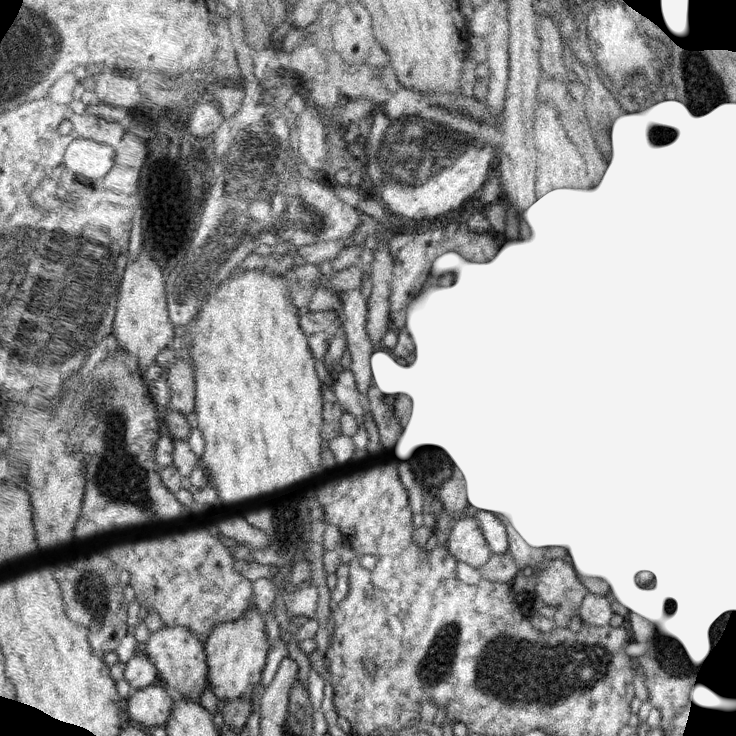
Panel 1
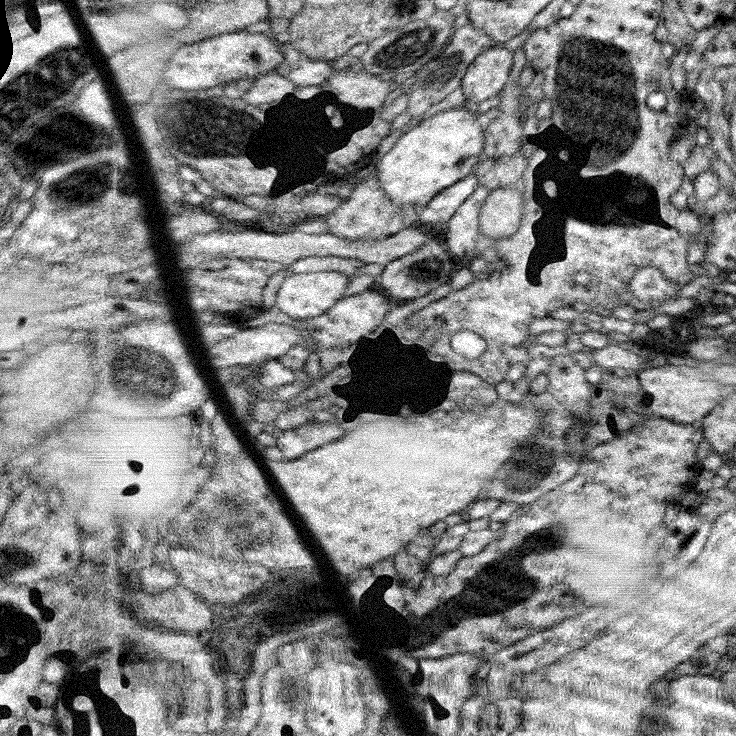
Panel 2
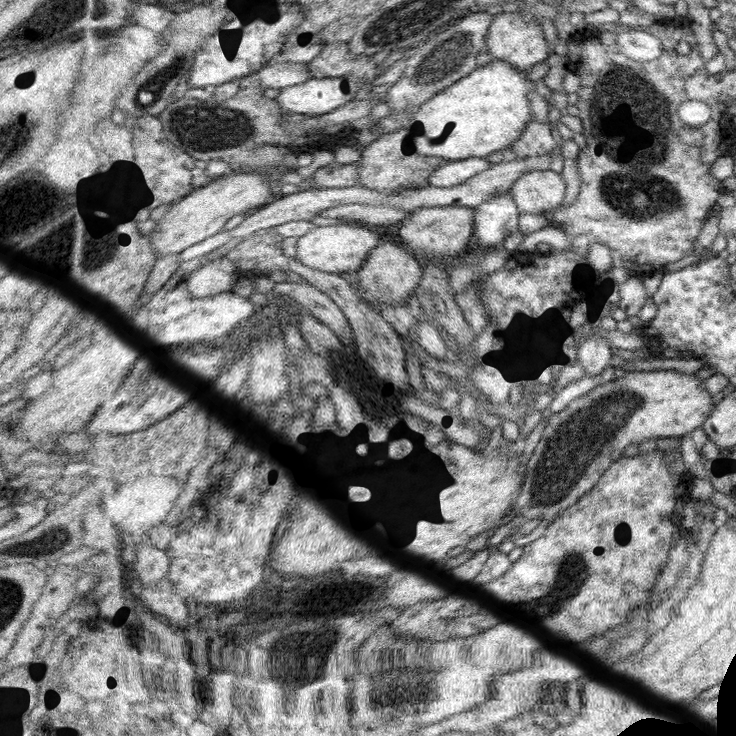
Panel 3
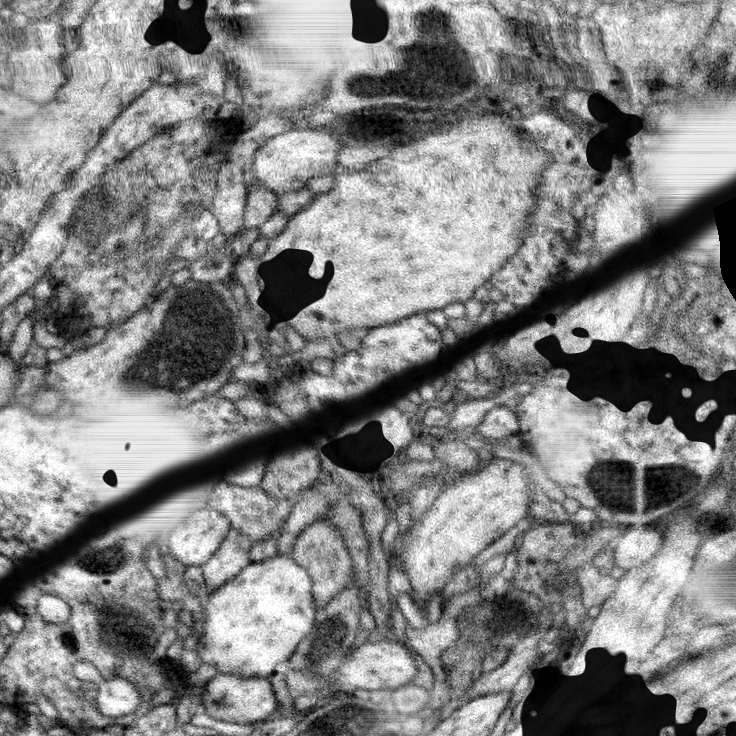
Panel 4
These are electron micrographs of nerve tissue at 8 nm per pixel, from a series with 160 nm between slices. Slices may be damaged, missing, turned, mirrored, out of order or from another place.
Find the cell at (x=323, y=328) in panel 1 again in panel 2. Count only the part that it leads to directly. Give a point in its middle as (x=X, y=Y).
(x=293, y=444)

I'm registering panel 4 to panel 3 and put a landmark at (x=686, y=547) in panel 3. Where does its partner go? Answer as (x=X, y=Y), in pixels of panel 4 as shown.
(x=42, y=241)

